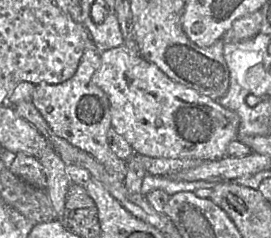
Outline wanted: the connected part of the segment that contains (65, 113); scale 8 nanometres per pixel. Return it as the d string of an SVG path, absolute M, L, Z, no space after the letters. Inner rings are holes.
M89 39L74 76L60 84L35 85L31 103L56 136L88 152L109 174L124 181L128 171L127 163L112 152L107 142L107 134L111 129L111 103L94 81L94 75L100 67L101 51L101 48Z

